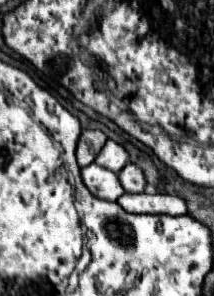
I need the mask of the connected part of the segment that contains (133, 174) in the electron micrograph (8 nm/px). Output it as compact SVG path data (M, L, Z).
M127 164L119 174L119 182L123 184L123 188L125 188L125 192L129 192L129 194L139 194L139 192L143 192L143 188L145 188L145 178L143 178L143 172L135 166L135 164Z

